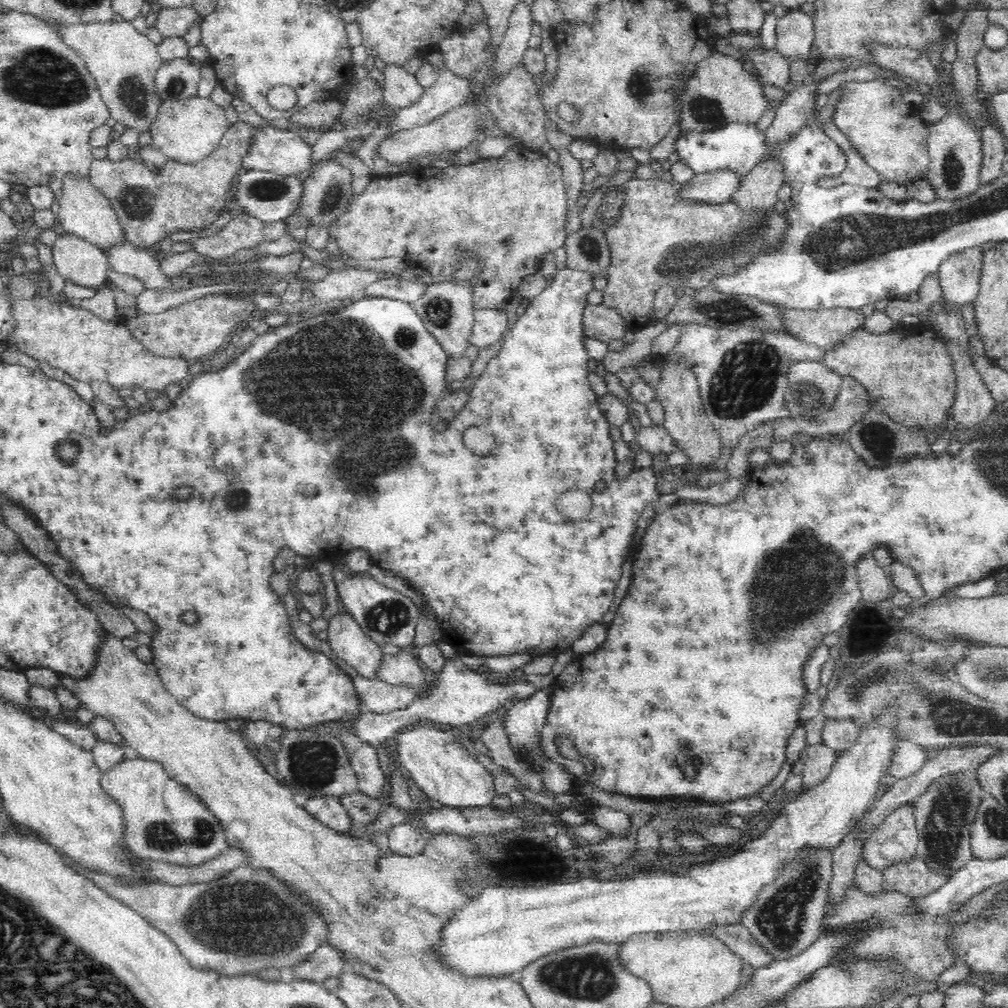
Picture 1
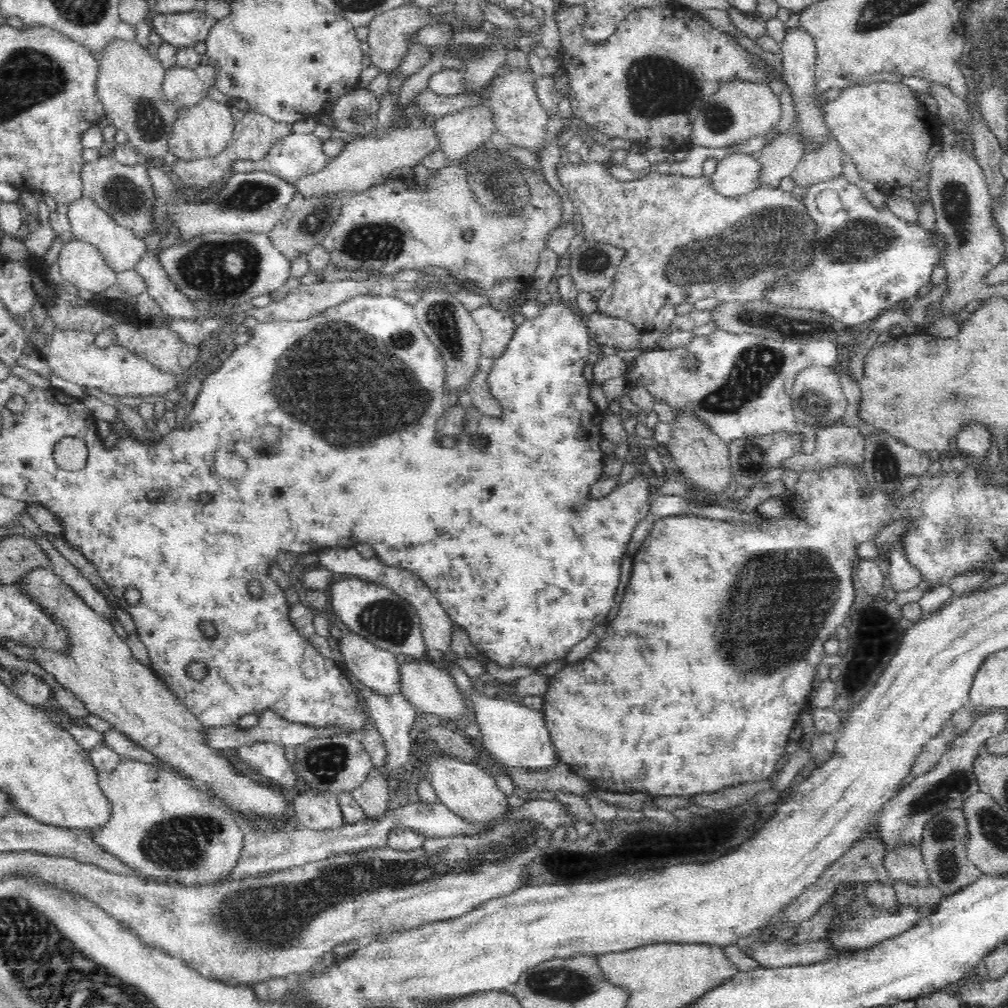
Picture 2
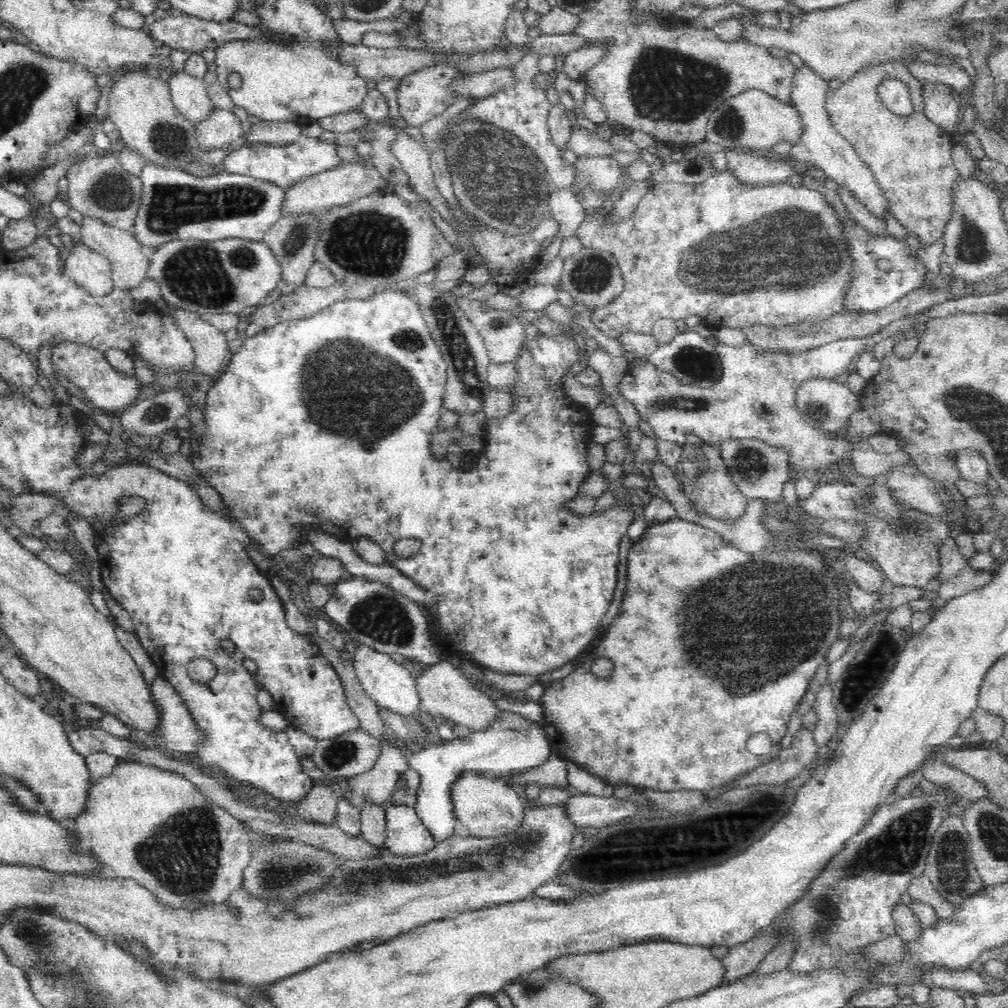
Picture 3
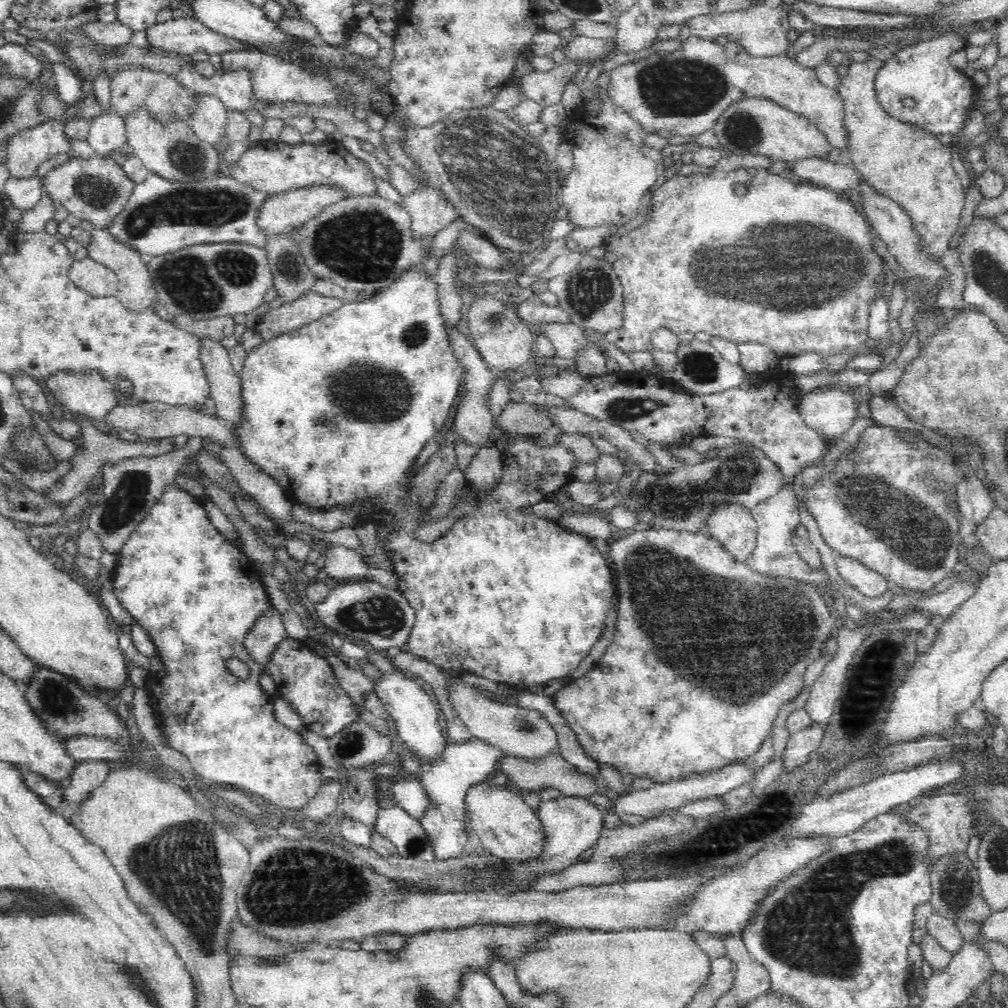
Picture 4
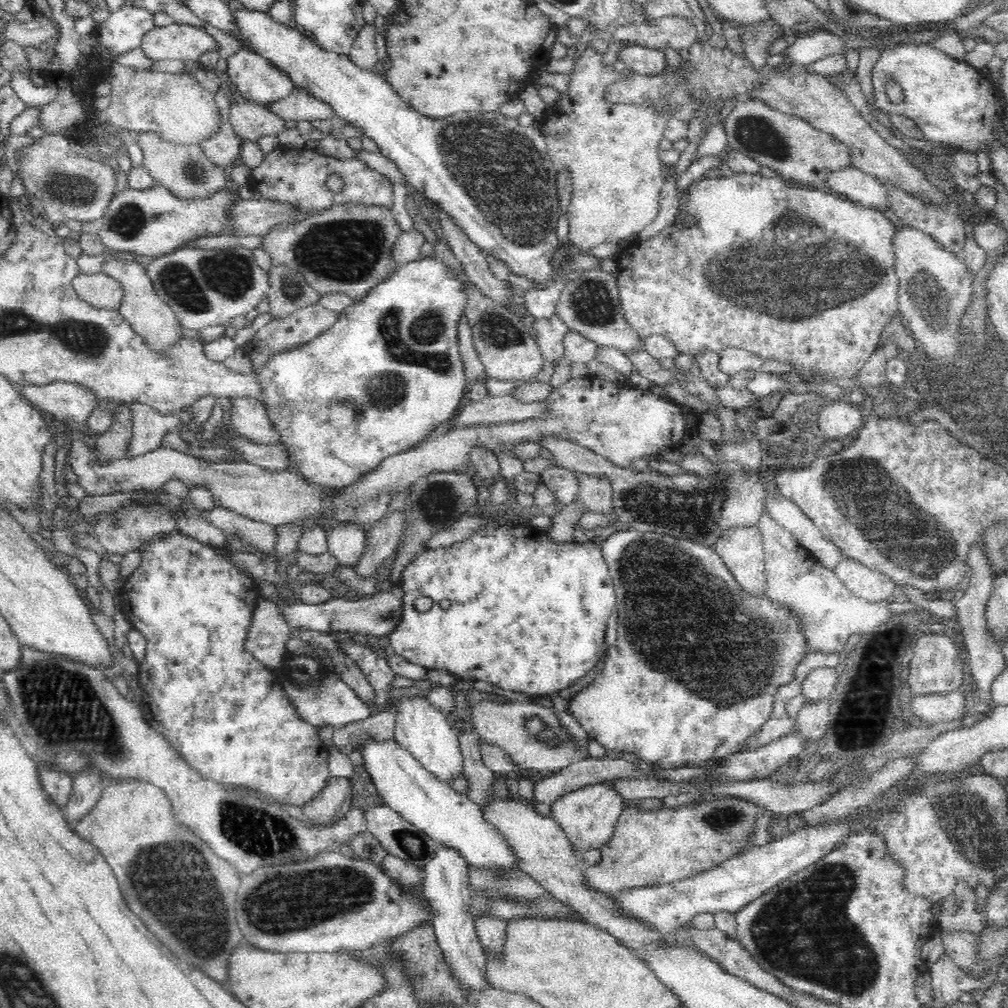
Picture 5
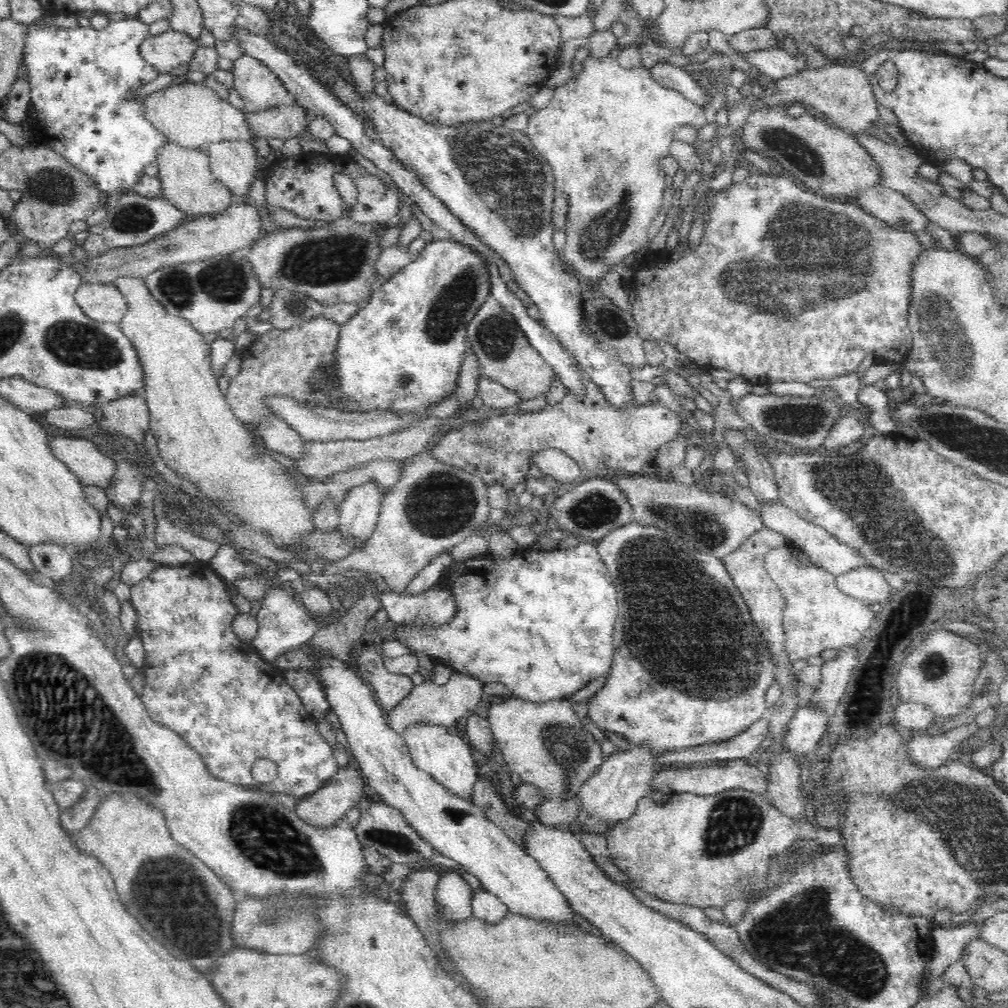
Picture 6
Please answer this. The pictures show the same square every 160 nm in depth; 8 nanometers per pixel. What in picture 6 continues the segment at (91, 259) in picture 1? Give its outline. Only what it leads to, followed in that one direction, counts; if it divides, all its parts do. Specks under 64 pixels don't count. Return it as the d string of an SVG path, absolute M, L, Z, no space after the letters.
M81 283L75 301L96 323L118 323L127 311L127 300L117 286Z

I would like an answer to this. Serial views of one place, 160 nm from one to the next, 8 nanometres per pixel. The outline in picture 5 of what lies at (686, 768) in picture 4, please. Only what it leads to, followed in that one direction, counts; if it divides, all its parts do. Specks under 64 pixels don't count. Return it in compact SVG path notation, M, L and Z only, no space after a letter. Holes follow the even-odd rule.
M526 526L498 528L482 528L472 538L463 543L455 543L446 550L428 550L426 554L418 556L406 570L404 570L400 585L403 586L403 608L401 624L386 637L384 643L389 643L394 652L407 658L412 664L418 664L427 669L436 668L448 670L449 673L459 679L472 679L496 684L506 690L513 690L526 697L550 697L556 692L568 688L574 681L586 676L592 669L600 668L600 660L606 656L605 637L608 621L616 612L616 596L618 596L618 640L614 646L610 646L604 664L596 674L594 684L573 696L568 712L578 720L584 730L592 738L595 738L608 750L613 750L617 755L623 752L632 752L638 759L657 762L661 768L680 768L694 764L704 764L712 758L731 756L738 752L750 734L758 732L760 726L771 717L774 694L779 686L794 681L794 670L800 661L806 656L805 637L799 630L799 622L794 615L790 615L786 609L776 607L768 598L756 600L742 592L736 579L715 552L714 548L702 546L700 543L684 542L674 536L656 532L640 532L640 530L627 529L616 532L597 547L592 539L582 544L575 541L556 543L547 538L543 532L537 532L534 528ZM680 590L680 596L684 600L660 600L662 596L674 596L674 592ZM421 596L432 599L432 606L428 611L420 612L414 602Z

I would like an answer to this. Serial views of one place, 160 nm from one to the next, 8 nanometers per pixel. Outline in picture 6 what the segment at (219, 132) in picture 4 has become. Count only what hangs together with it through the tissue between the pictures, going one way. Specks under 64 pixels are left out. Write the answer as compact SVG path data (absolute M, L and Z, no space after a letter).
M223 140L210 144L205 151L209 155L212 175L218 179L218 182L224 184L224 187L230 189L231 202L252 203L249 192L251 190L251 184L256 180L256 173L260 169L260 156L251 142Z

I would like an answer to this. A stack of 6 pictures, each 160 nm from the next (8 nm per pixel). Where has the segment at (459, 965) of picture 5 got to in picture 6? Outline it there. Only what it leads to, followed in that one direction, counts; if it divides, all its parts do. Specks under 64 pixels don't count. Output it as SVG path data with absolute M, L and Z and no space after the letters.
M446 871L438 881L435 890L437 902L443 906L443 916L447 920L468 918L472 912L472 887L464 881L460 874Z

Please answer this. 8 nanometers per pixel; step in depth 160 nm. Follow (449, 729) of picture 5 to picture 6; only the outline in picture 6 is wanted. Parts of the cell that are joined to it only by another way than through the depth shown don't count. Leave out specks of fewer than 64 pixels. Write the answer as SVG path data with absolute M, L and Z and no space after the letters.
M414 725L408 727L402 735L416 768L430 774L436 782L460 799L472 801L474 783L479 779L479 770L472 757L470 744L466 743L460 735L449 734L444 725Z

